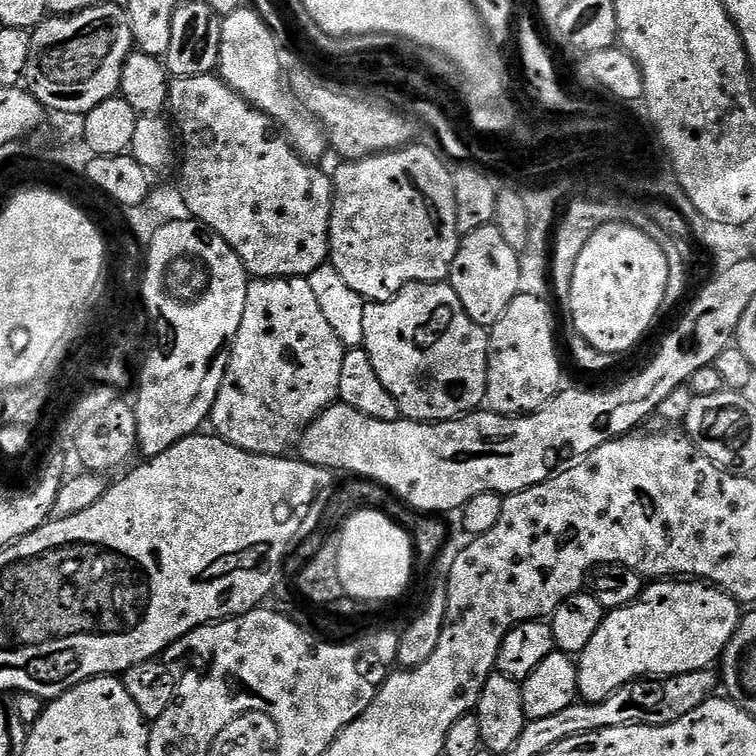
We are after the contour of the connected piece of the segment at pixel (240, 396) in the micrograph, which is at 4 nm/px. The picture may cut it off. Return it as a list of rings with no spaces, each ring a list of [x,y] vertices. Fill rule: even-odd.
[[[274,276],[271,278],[256,278],[249,283],[246,294],[246,310],[242,314],[242,326],[238,326],[238,334],[230,345],[228,356],[228,369],[222,378],[222,386],[218,390],[218,398],[212,407],[210,424],[213,424],[215,435],[221,436],[226,442],[246,450],[250,454],[259,456],[288,456],[289,453],[299,445],[305,428],[312,421],[327,410],[332,404],[337,403],[340,394],[340,383],[342,382],[342,358],[346,347],[339,340],[338,334],[331,329],[326,317],[322,314],[317,295],[311,290],[311,282],[303,276]]]

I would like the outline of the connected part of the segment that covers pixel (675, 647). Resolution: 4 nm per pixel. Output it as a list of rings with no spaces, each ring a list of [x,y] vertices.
[[[668,578],[645,587],[640,598],[624,608],[613,608],[598,626],[598,634],[590,638],[590,646],[579,653],[579,686],[581,701],[589,704],[610,698],[631,680],[677,676],[694,670],[712,668],[723,657],[724,651],[740,631],[741,605],[727,596],[719,586],[707,582],[693,582],[688,578]]]

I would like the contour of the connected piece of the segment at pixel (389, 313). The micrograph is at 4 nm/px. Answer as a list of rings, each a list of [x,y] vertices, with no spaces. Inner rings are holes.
[[[407,284],[393,300],[368,302],[363,327],[363,348],[366,354],[370,354],[370,362],[374,362],[374,371],[382,381],[382,386],[394,394],[394,402],[398,402],[398,410],[403,419],[425,422],[459,420],[477,411],[485,403],[488,395],[490,332],[474,322],[470,314],[466,314],[451,284]]]

